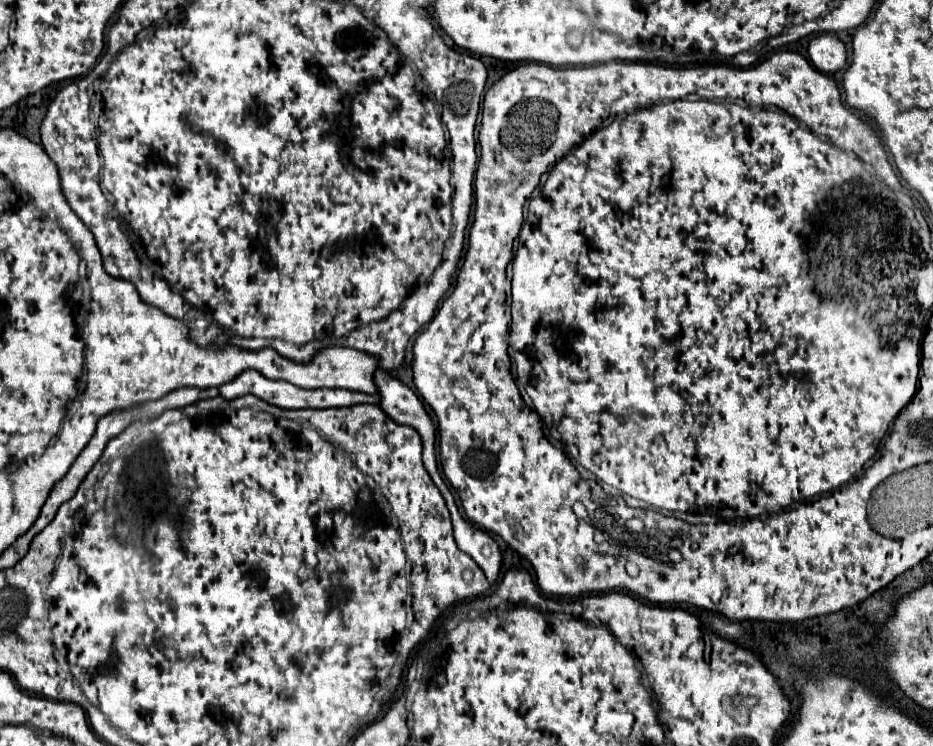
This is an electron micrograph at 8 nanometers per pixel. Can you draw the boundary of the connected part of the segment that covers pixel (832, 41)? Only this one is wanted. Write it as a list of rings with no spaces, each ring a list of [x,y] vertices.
[[[819,34],[809,42],[809,58],[821,72],[837,72],[847,62],[845,44],[835,34]]]

